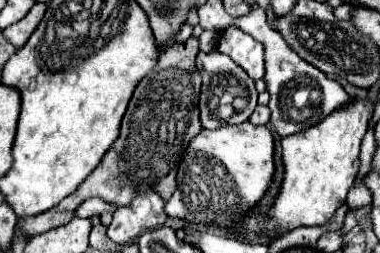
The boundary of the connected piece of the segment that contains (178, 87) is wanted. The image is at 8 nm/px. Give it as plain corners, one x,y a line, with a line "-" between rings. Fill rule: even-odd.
190,37
190,41
186,43
174,43
162,51
162,57
158,59
154,71
150,71
138,83
132,95
132,101
120,127
118,141
108,149
100,165
86,177
86,181
60,205
36,217
24,219
20,225
26,233
36,235
66,225
72,219
76,205
80,205
84,199
90,197
100,197
114,205
128,205
136,197
136,193
150,189
162,193
164,201
172,197
172,193
176,191
176,171
180,157
186,151
192,137
196,137
202,131
198,111
202,77
194,63
196,53
198,53
198,39
194,37
-
168,69
180,69
186,75
166,75

